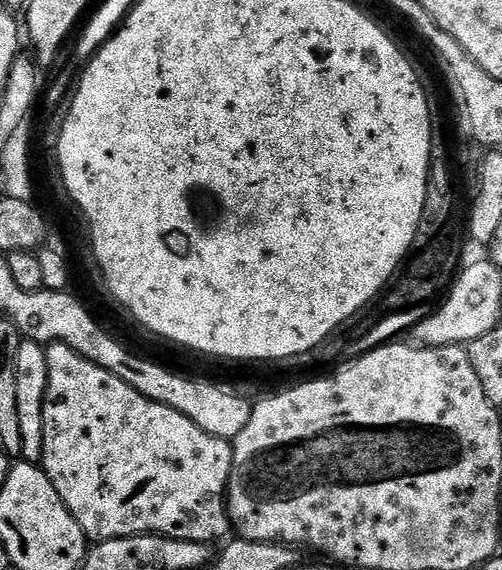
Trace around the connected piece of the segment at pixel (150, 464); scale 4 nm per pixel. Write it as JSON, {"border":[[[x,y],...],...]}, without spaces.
{"border":[[[48,343],[46,349],[49,363],[49,385],[45,393],[45,409],[43,410],[45,413],[45,437],[43,438],[41,466],[49,477],[49,481],[53,481],[53,489],[57,489],[57,493],[61,493],[61,501],[65,501],[69,513],[73,513],[73,517],[77,519],[77,525],[81,525],[88,540],[124,539],[130,535],[163,535],[167,539],[197,541],[212,545],[226,540],[232,530],[225,498],[227,482],[231,479],[231,466],[235,463],[232,444],[226,439],[205,433],[205,429],[201,429],[192,419],[185,417],[185,413],[181,413],[177,409],[169,409],[169,405],[161,405],[157,401],[147,399],[141,393],[137,393],[137,389],[133,389],[133,385],[125,385],[125,381],[121,381],[121,377],[117,377],[113,373],[109,373],[109,369],[101,369],[101,365],[81,357],[81,353],[69,349],[69,345]]]}

